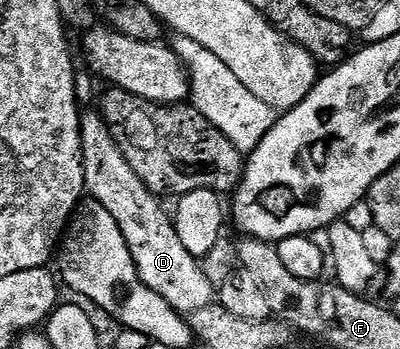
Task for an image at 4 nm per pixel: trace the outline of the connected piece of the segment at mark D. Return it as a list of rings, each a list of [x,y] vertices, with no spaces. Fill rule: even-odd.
[[[92,109],[92,111],[85,110],[83,112],[80,121],[80,152],[84,162],[84,186],[87,194],[98,200],[110,212],[110,217],[114,217],[114,221],[118,221],[118,229],[122,229],[122,237],[126,237],[130,257],[134,257],[138,277],[142,277],[145,285],[154,289],[154,293],[158,293],[175,311],[181,313],[191,313],[213,303],[214,283],[208,280],[207,273],[200,268],[201,260],[186,253],[182,241],[178,241],[173,216],[169,212],[167,215],[160,208],[161,200],[149,191],[147,185],[138,177],[138,173],[134,173],[134,169],[130,169],[126,157],[118,149],[107,125],[100,118],[99,110]]]

